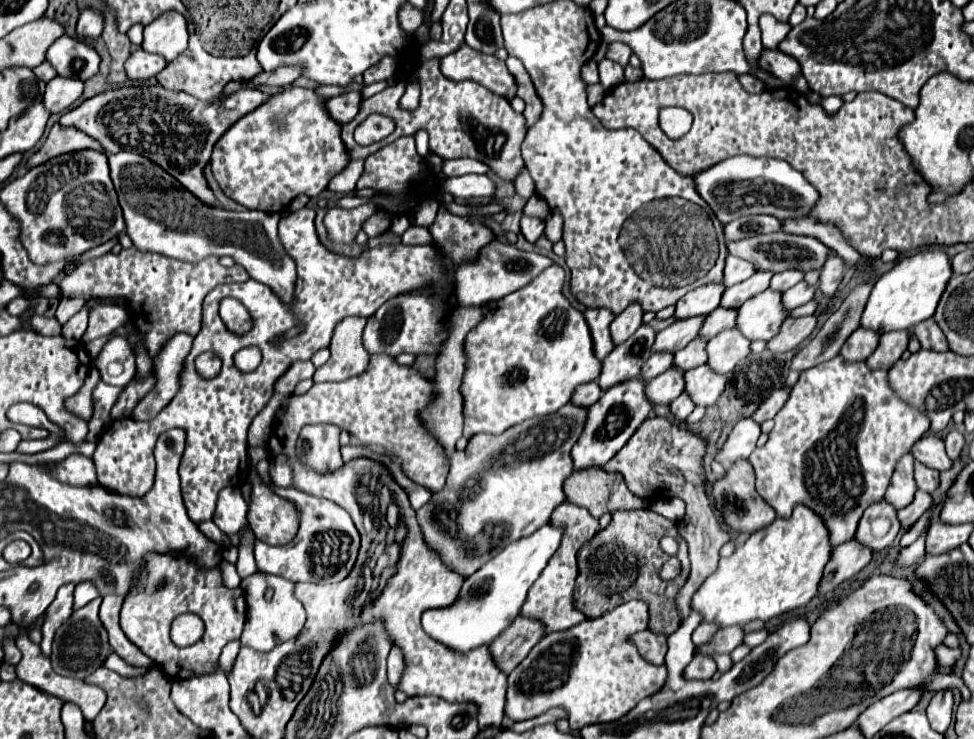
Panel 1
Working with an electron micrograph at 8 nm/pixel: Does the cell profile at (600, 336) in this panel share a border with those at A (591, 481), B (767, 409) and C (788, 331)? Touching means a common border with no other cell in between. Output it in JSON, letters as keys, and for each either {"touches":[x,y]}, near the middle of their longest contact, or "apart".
{"A":"apart","B":"apart","C":"apart"}

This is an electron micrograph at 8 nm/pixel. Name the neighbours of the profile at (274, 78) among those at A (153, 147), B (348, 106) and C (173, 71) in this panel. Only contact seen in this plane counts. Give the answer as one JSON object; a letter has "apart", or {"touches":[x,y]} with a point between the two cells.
{"A":{"touches":[249,87]},"B":"apart","C":{"touches":[254,76]}}

